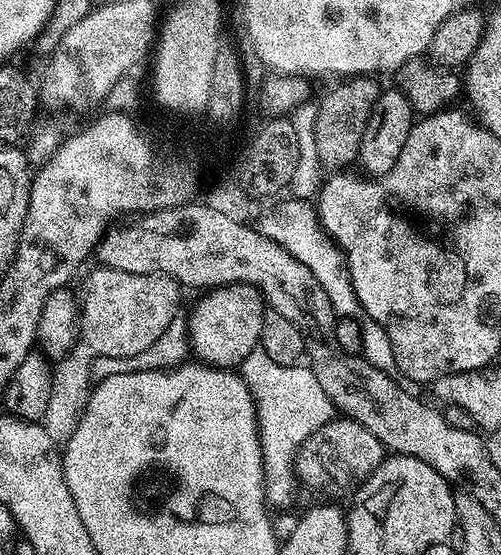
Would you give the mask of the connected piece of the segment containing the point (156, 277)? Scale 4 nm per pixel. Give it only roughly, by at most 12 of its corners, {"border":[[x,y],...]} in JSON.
{"border":[[98,267],[80,301],[95,355],[139,355],[179,316],[159,273]]}

